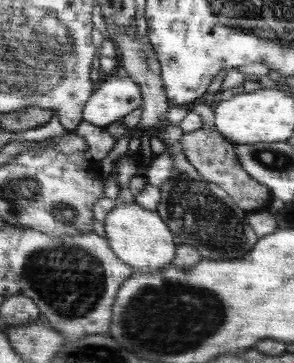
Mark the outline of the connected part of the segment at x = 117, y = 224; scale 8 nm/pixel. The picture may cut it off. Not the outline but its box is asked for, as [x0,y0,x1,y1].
[105,202,177,273]

